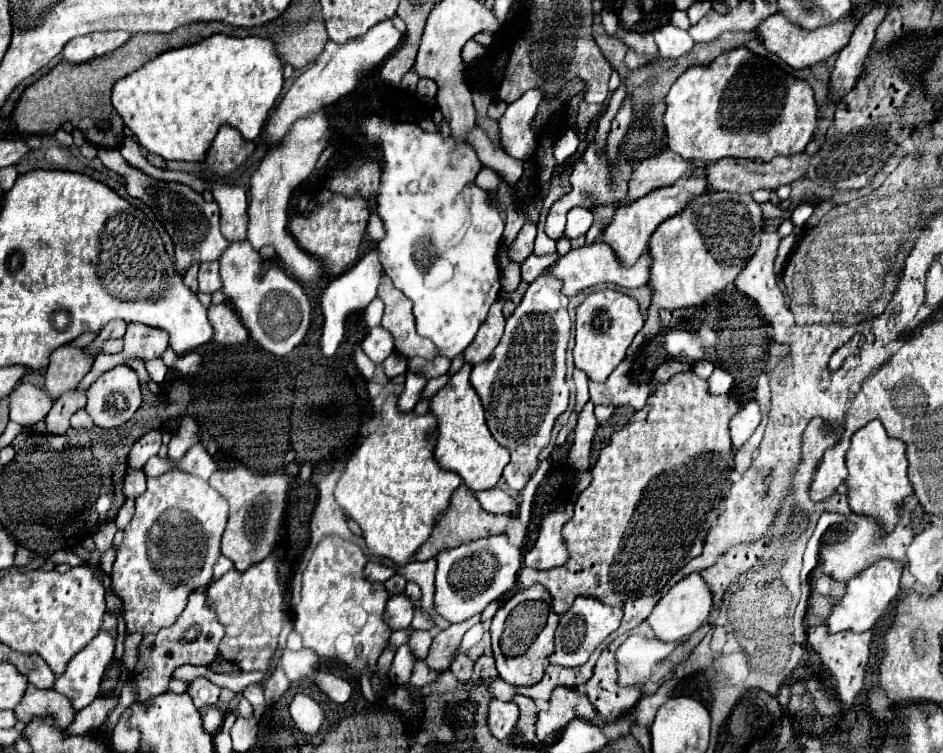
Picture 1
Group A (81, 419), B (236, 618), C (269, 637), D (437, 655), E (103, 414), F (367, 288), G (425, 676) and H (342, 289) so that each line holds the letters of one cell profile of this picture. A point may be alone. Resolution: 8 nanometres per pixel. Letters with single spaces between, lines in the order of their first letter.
A
B C
D
E
F H
G

